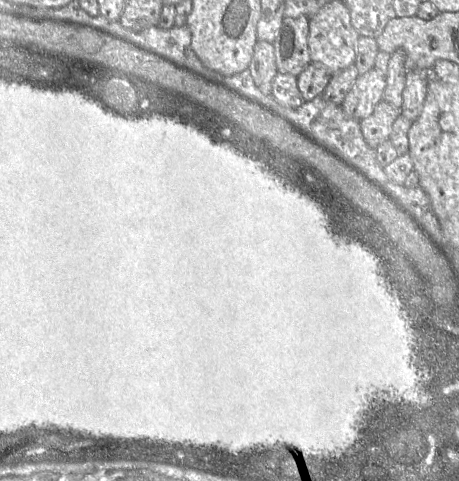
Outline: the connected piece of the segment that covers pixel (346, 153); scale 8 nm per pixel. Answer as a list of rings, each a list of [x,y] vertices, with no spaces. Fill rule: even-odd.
[[[319,95],[311,101],[305,101],[298,108],[289,108],[280,103],[274,108],[281,113],[281,117],[292,123],[298,130],[357,169],[382,190],[385,182],[389,183],[390,180],[387,178],[384,168],[376,158],[376,149],[371,148],[362,135],[360,121],[348,117],[341,106],[335,105]]]

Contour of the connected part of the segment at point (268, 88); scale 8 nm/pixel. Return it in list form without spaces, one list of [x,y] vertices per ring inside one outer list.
[[[258,40],[249,65],[255,85],[265,95],[272,95],[272,82],[278,69],[272,43]]]

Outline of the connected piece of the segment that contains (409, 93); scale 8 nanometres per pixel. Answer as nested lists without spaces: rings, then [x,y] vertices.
[[[412,70],[406,74],[400,113],[414,122],[420,116],[427,94],[429,71]]]

